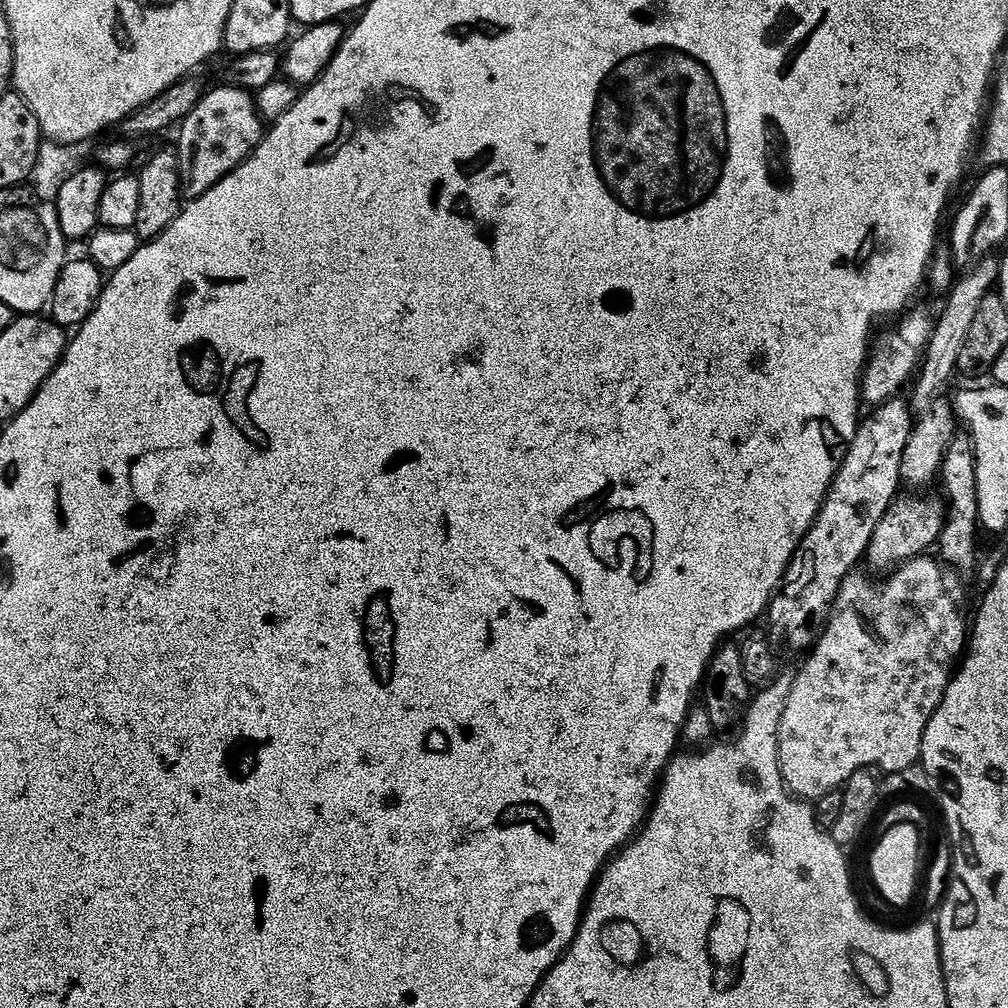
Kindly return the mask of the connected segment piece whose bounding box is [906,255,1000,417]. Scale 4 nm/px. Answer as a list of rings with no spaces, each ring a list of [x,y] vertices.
[[[995,255],[984,256],[971,267],[965,269],[953,283],[945,295],[944,308],[938,318],[935,317],[928,343],[924,347],[924,355],[918,366],[917,374],[913,377],[914,386],[907,397],[908,408],[913,417],[926,414],[936,399],[941,397],[940,390],[949,380],[952,372],[957,369],[958,353],[966,336],[967,327],[974,318],[975,311],[982,298],[993,289],[1000,274],[999,259]]]

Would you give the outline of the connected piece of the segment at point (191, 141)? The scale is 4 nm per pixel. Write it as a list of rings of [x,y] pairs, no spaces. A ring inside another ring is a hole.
[[[223,82],[217,84],[217,88],[210,89],[209,87],[203,93],[194,108],[178,124],[180,133],[176,136],[174,151],[180,167],[180,194],[181,197],[188,200],[198,198],[198,194],[210,190],[210,186],[214,186],[214,182],[218,182],[226,174],[230,174],[230,170],[234,170],[234,166],[238,166],[256,149],[260,137],[266,131],[265,121],[261,120],[256,113],[256,102],[249,89],[235,88],[234,85]]]

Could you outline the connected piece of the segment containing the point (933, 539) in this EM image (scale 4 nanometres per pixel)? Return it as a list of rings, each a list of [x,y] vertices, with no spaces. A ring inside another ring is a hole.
[[[928,494],[897,495],[885,513],[878,519],[874,532],[870,535],[866,551],[867,567],[873,573],[884,574],[901,565],[906,560],[927,553],[928,547],[935,545],[940,539],[940,531],[944,525],[944,509],[946,507],[939,495]]]

